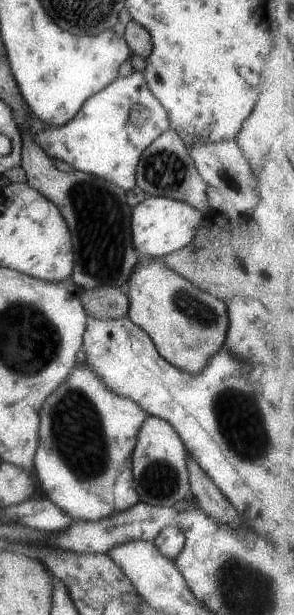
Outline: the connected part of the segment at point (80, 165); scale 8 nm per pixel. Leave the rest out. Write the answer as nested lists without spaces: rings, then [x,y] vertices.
[[[141,71],[117,75],[105,88],[83,101],[81,108],[64,125],[46,125],[33,113],[24,118],[30,137],[49,158],[67,162],[73,171],[105,179],[123,190],[135,186],[135,171],[141,151],[163,131],[169,121],[161,103],[151,94]]]

